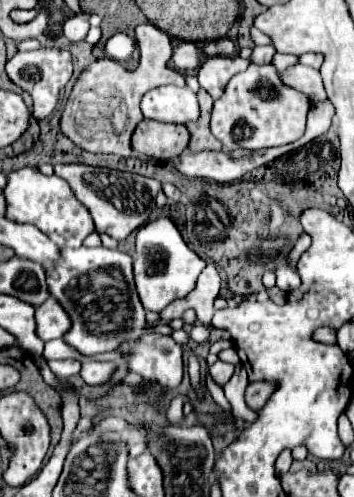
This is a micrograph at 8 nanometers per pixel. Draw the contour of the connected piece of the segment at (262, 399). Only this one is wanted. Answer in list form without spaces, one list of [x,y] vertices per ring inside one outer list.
[[[250,383],[246,387],[246,393],[244,393],[244,399],[251,409],[260,410],[264,407],[264,403],[268,401],[270,393],[274,391],[274,383]]]

